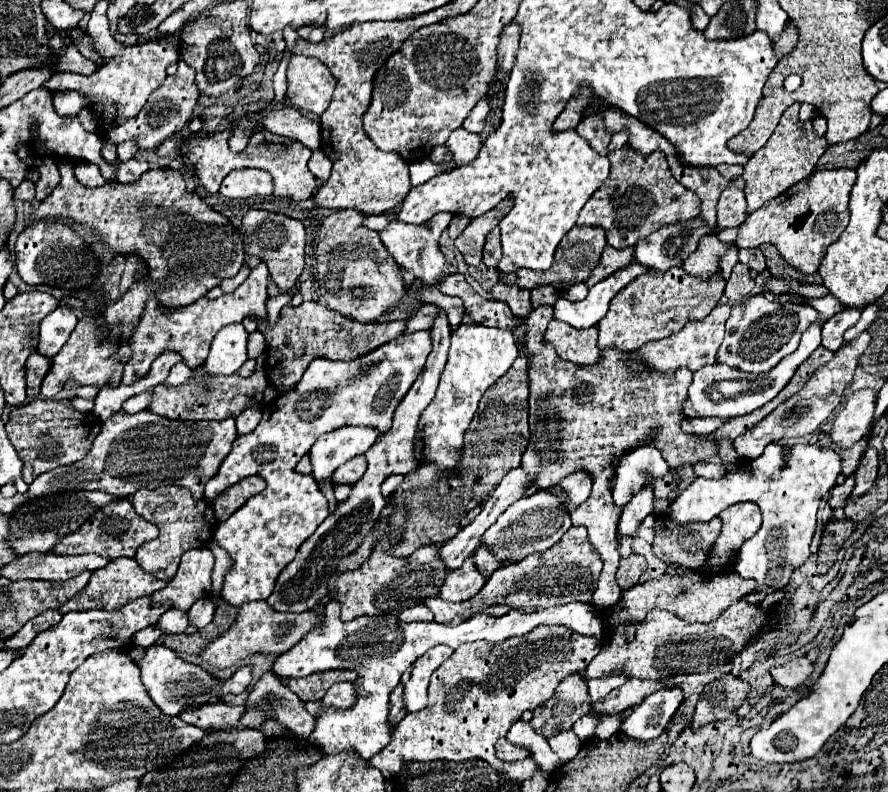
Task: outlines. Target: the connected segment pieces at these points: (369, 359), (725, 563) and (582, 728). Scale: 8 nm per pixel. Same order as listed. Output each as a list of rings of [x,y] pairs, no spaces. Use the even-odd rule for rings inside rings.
[[[426,330],[412,332],[410,336],[402,334],[358,360],[312,360],[296,388],[264,408],[256,430],[236,438],[218,474],[206,484],[204,497],[211,502],[227,487],[254,474],[262,476],[268,486],[216,528],[214,540],[226,548],[234,560],[222,588],[222,598],[228,604],[242,606],[246,602],[266,600],[282,568],[294,560],[302,542],[308,540],[328,516],[328,500],[314,478],[294,470],[298,460],[308,454],[322,434],[342,426],[372,426],[386,432],[392,426],[396,406],[422,372],[430,348],[430,332]]]
[[[754,502],[734,504],[722,510],[720,520],[722,520],[722,532],[714,548],[710,548],[710,558],[704,564],[704,570],[696,570],[706,576],[732,572],[740,546],[748,538],[752,538],[760,530],[760,524],[762,524],[760,508]]]
[[[588,714],[588,716],[584,716],[582,720],[578,720],[572,730],[578,734],[578,738],[580,738],[582,742],[586,742],[586,740],[590,740],[590,738],[594,736],[594,728],[596,728],[598,722],[600,722],[600,716]]]

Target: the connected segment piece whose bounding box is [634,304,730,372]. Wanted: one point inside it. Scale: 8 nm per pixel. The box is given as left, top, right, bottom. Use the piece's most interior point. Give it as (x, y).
(697, 344)

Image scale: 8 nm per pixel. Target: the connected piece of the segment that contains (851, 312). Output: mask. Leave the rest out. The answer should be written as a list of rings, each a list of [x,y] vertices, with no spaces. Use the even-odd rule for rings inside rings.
[[[846,308],[844,312],[832,316],[824,328],[822,328],[822,346],[836,352],[844,344],[844,330],[848,330],[852,324],[856,324],[860,318],[860,312],[856,308]]]

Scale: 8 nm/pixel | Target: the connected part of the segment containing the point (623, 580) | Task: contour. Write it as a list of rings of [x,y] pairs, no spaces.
[[[630,554],[628,558],[620,558],[620,566],[616,572],[616,580],[622,590],[632,588],[638,584],[640,576],[646,572],[646,560],[640,554]]]

